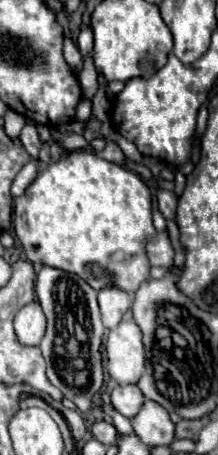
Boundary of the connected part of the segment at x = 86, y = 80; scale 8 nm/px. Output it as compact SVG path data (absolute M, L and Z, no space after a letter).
M92 53L86 55L84 59L84 67L80 71L80 83L82 83L82 91L86 99L92 99L96 89L98 89L98 81L96 81L96 67L94 67L94 59Z

